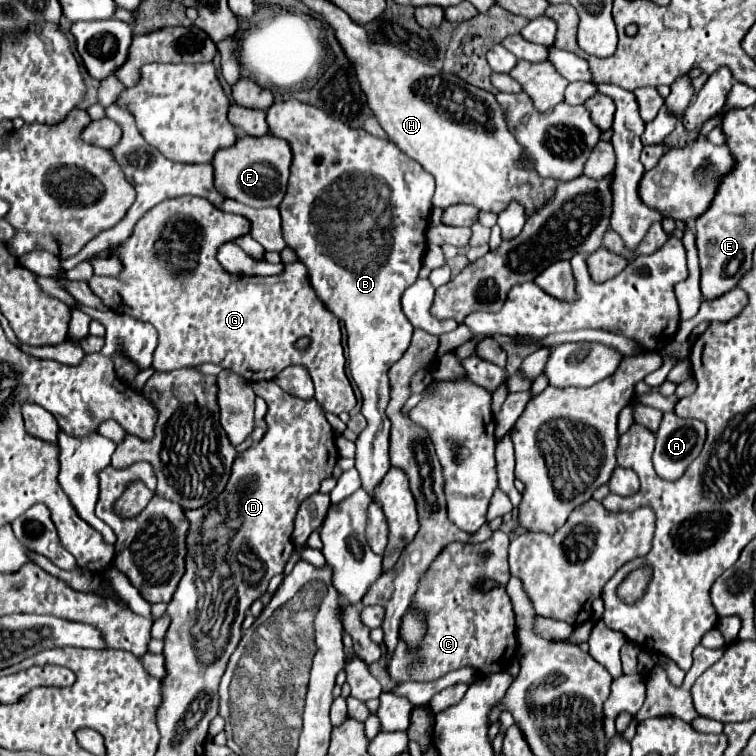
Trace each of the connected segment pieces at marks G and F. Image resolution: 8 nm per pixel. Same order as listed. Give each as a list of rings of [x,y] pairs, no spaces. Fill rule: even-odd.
[[[180,196],[180,198],[170,198],[170,200],[164,200],[162,204],[154,206],[152,210],[148,210],[148,214],[144,214],[128,240],[124,240],[120,246],[111,250],[111,255],[115,255],[115,251],[119,251],[120,262],[122,262],[122,272],[120,276],[92,276],[92,290],[96,296],[100,296],[104,300],[104,304],[108,304],[114,312],[120,312],[120,314],[128,314],[128,316],[134,316],[134,318],[140,318],[140,320],[146,320],[150,322],[158,334],[160,334],[160,344],[154,352],[154,362],[152,366],[156,370],[176,370],[176,368],[190,368],[190,366],[200,366],[200,364],[206,364],[206,362],[214,362],[214,364],[220,364],[224,366],[226,370],[230,372],[236,372],[240,374],[242,378],[246,378],[248,382],[258,382],[258,380],[274,380],[276,374],[280,370],[284,370],[286,366],[292,366],[292,364],[300,364],[308,370],[308,374],[312,376],[312,382],[316,384],[316,400],[322,404],[322,408],[326,412],[332,412],[332,414],[342,414],[342,412],[350,412],[354,406],[356,406],[356,396],[354,396],[354,390],[346,378],[346,358],[344,358],[344,348],[342,348],[342,330],[340,330],[340,320],[320,302],[320,298],[316,296],[314,288],[310,286],[310,280],[308,280],[308,268],[302,264],[302,262],[292,262],[286,266],[286,270],[280,274],[280,276],[240,276],[230,274],[226,272],[220,262],[216,260],[216,250],[220,244],[228,242],[228,240],[234,240],[234,238],[240,238],[240,236],[246,236],[250,234],[250,222],[248,218],[244,216],[236,216],[236,214],[226,214],[222,210],[218,210],[212,202],[208,202],[206,198],[200,198],[200,196]],[[306,336],[310,338],[310,346],[306,350],[300,350],[296,346],[296,342]]]
[[[272,134],[260,138],[240,136],[234,146],[216,152],[216,158],[212,162],[216,190],[220,190],[224,198],[238,200],[246,206],[254,208],[278,206],[286,194],[290,164],[292,164],[292,150],[284,138],[276,138]]]

